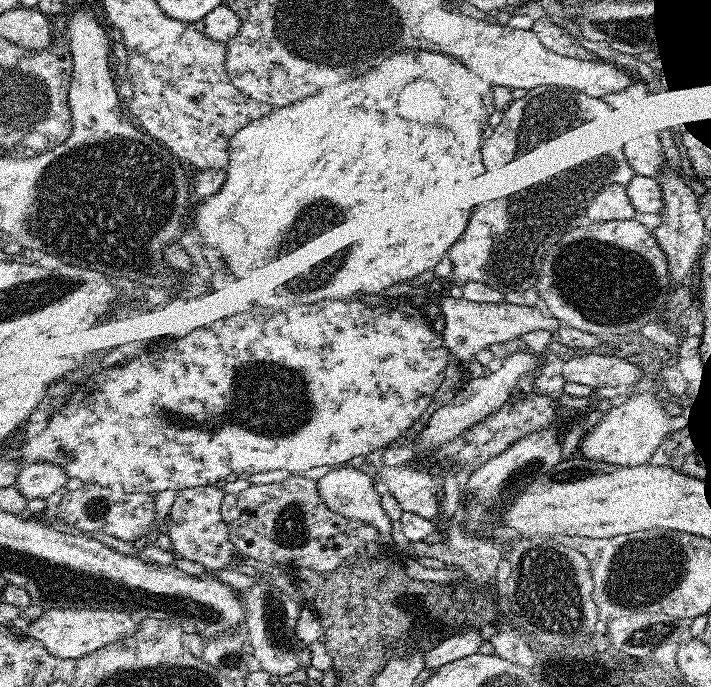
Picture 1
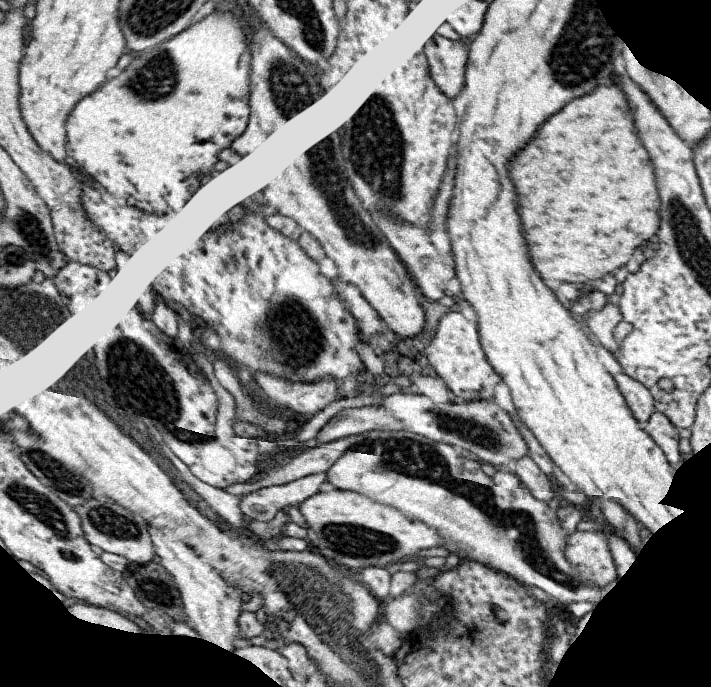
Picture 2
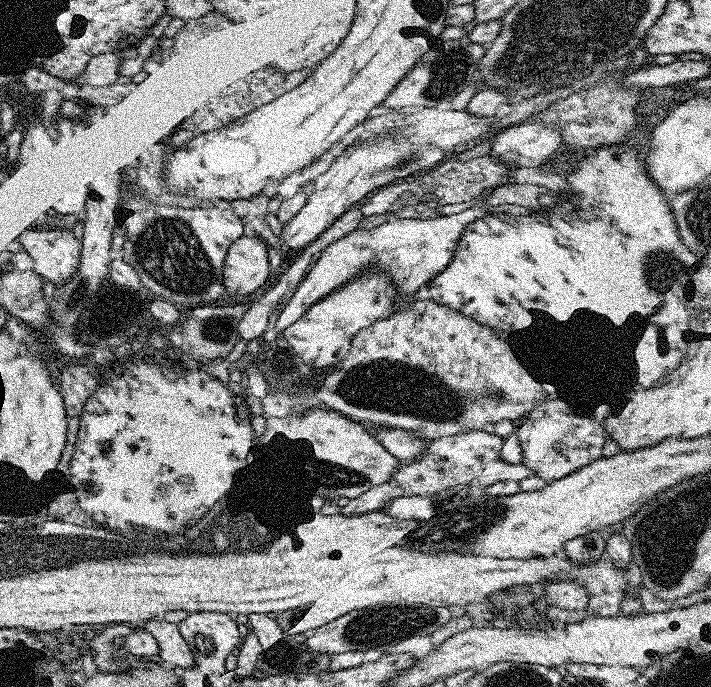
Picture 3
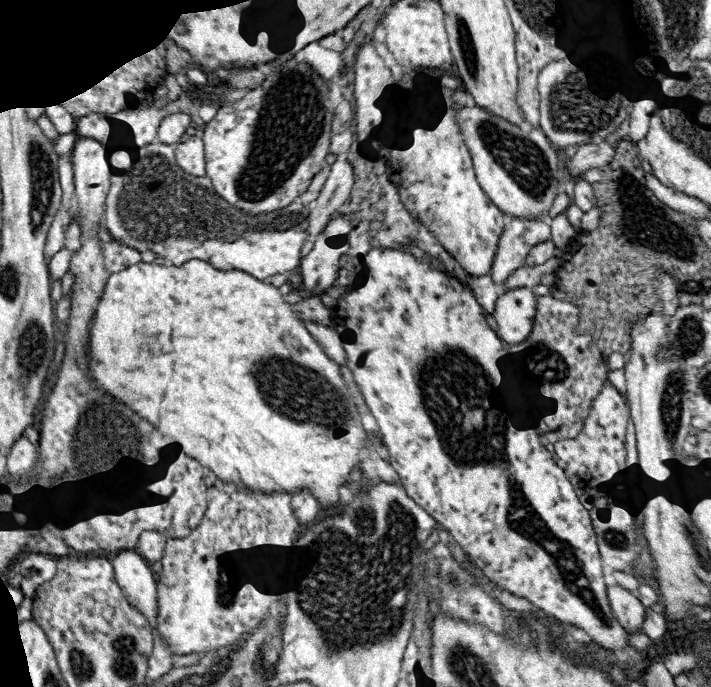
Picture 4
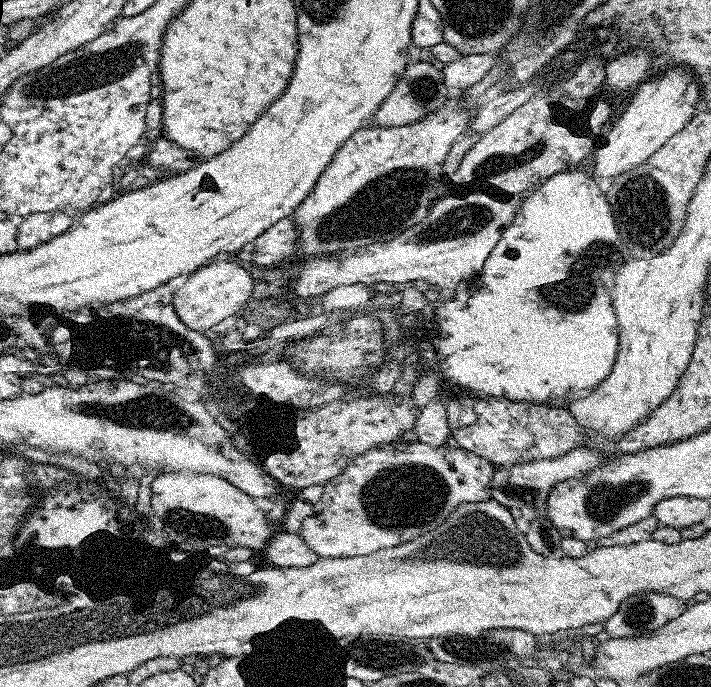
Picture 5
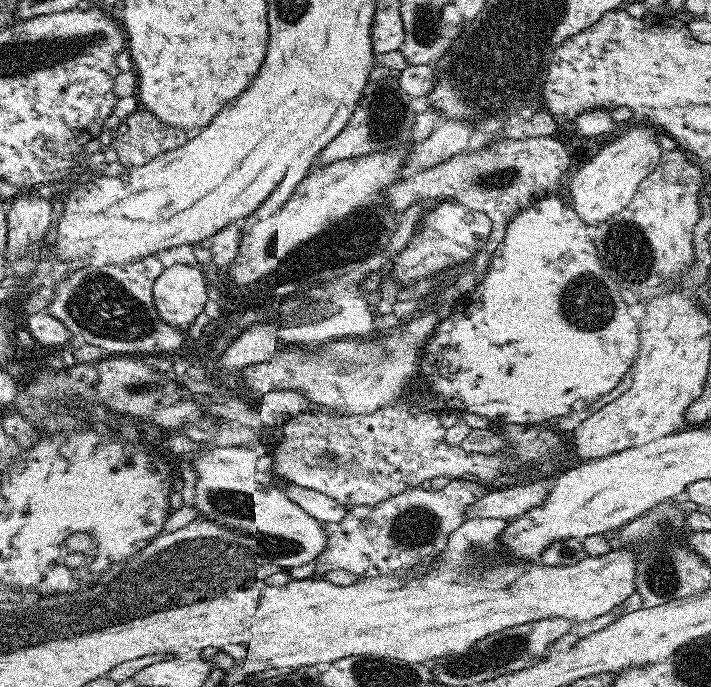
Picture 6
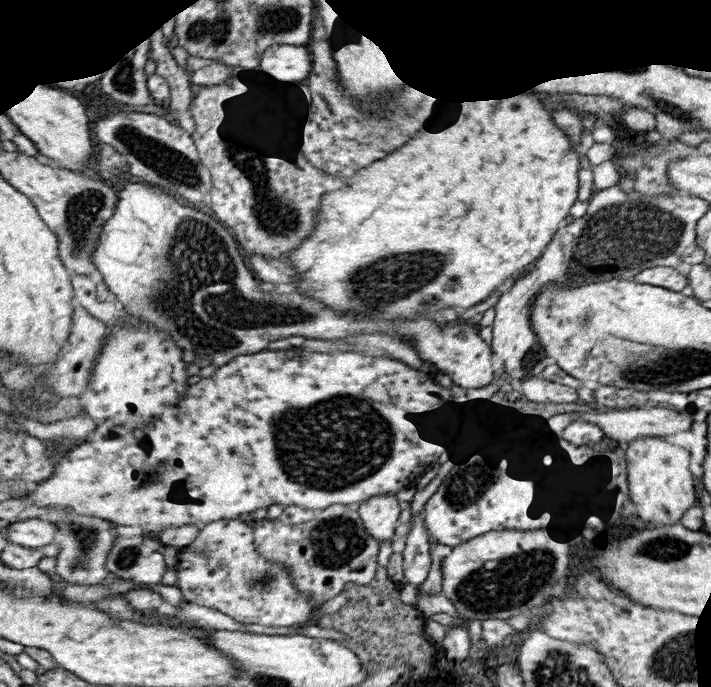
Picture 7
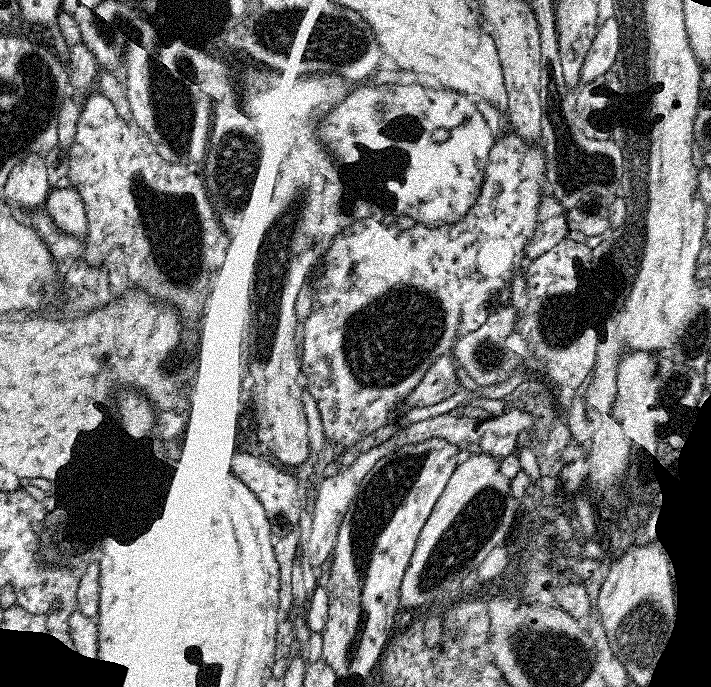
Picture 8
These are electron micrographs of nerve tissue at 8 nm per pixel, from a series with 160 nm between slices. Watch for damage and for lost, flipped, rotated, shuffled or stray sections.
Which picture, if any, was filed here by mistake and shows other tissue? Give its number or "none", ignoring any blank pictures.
none

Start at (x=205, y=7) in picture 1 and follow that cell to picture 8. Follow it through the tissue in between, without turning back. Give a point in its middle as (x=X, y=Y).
(x=27, y=188)

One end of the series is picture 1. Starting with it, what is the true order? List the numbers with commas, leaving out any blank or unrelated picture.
1, 4, 7, 8, 2, 5, 6, 3

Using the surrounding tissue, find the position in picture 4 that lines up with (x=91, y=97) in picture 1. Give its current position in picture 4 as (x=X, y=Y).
(x=266, y=664)

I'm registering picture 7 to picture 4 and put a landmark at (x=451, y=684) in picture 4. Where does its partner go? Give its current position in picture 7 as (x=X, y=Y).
(x=46, y=326)

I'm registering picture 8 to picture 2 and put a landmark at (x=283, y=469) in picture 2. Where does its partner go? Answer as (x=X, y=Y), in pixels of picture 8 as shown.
(x=496, y=398)

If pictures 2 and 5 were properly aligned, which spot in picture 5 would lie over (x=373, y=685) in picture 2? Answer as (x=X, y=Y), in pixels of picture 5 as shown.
(x=83, y=633)

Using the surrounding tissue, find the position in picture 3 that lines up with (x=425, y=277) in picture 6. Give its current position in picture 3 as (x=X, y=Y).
(x=480, y=187)

